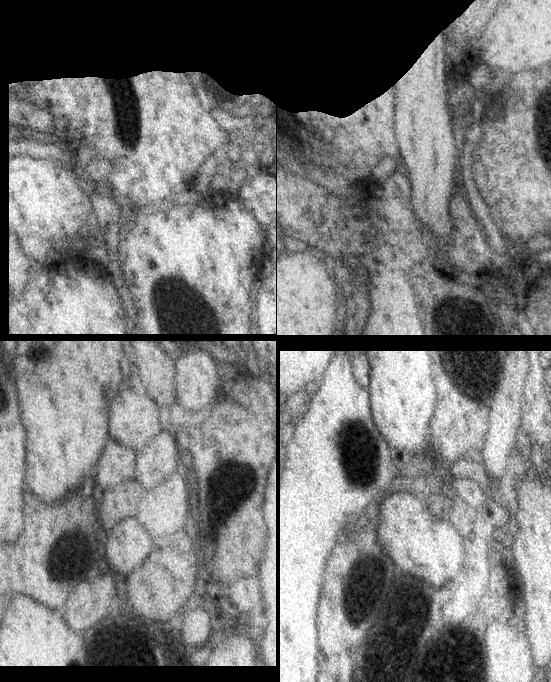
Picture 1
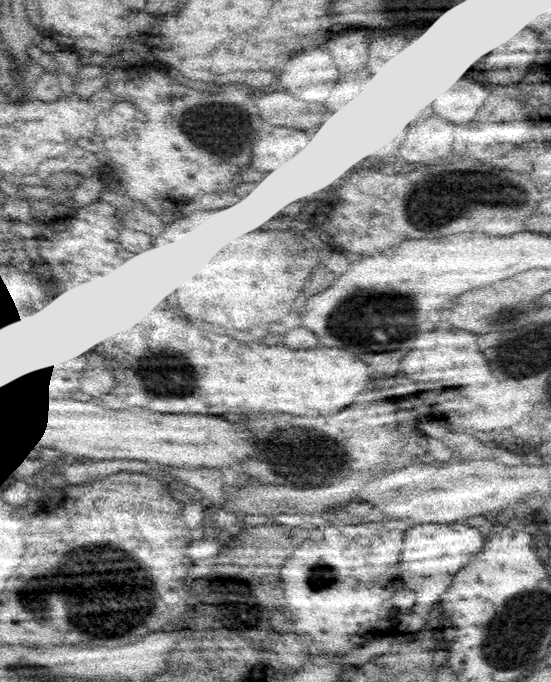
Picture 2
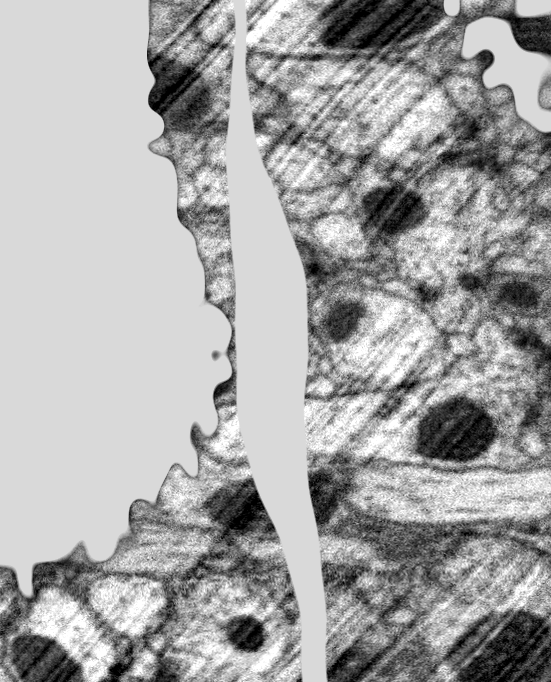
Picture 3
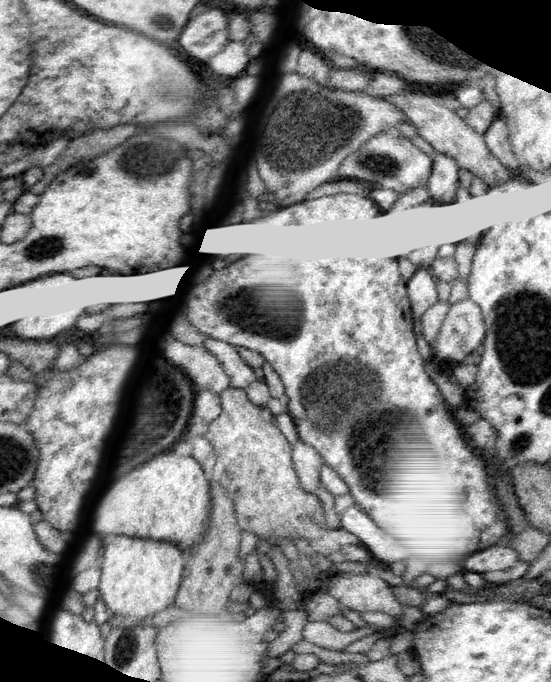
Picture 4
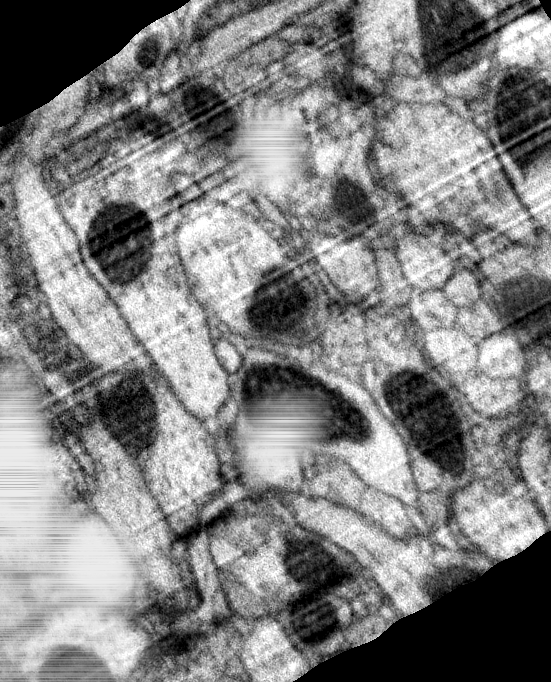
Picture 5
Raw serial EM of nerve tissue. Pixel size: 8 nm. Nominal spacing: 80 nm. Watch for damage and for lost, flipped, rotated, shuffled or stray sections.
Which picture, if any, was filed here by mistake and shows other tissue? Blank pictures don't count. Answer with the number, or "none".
4

